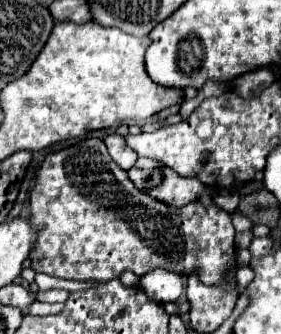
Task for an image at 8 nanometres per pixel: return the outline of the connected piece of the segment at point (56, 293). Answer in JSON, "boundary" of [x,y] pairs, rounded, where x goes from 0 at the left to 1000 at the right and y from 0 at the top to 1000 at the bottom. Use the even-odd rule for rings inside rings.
{"boundary":[[[142,868],[128,880],[128,898],[157,907],[228,907],[235,892],[242,892],[235,868]]]}

